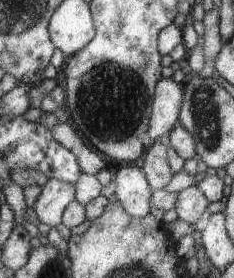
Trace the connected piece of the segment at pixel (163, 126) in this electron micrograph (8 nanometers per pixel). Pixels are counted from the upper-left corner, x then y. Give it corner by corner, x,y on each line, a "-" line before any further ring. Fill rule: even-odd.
162,78
157,83
157,95
153,103
153,118
150,118
149,136
151,141
158,140
160,135
170,133
176,123
178,115
181,115
180,105
182,103
182,89
180,84

